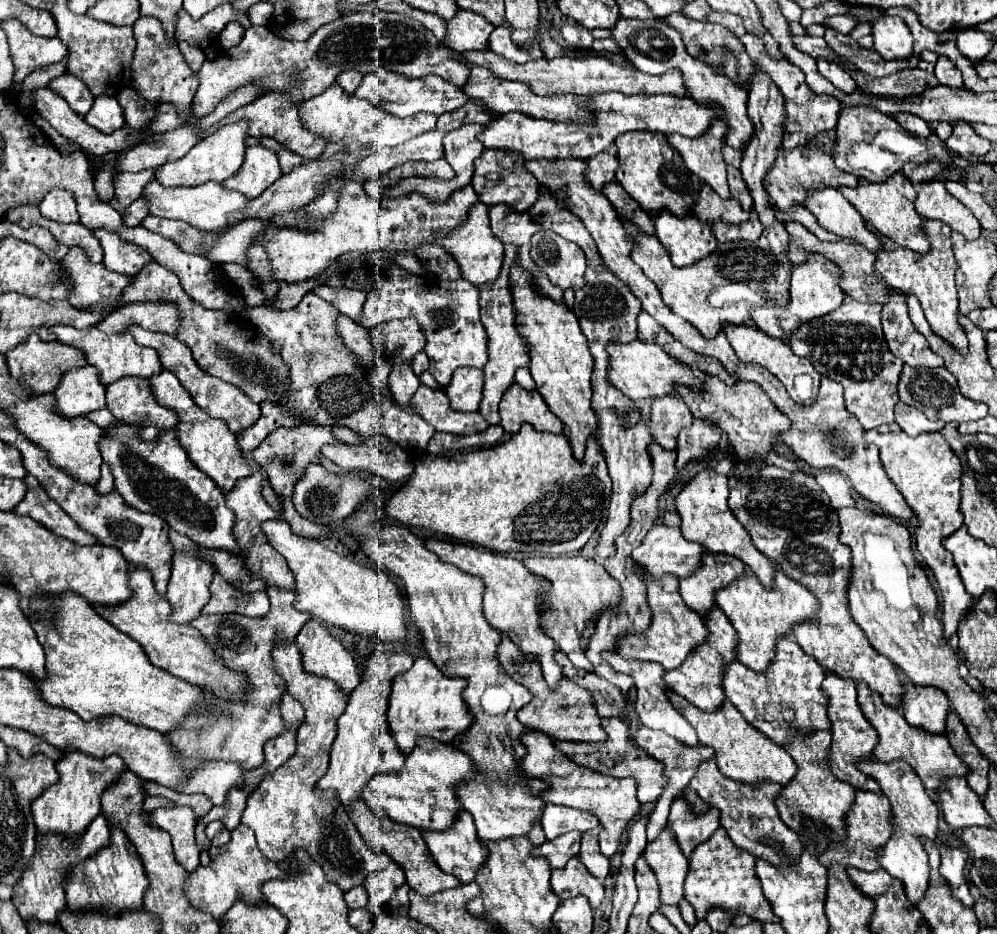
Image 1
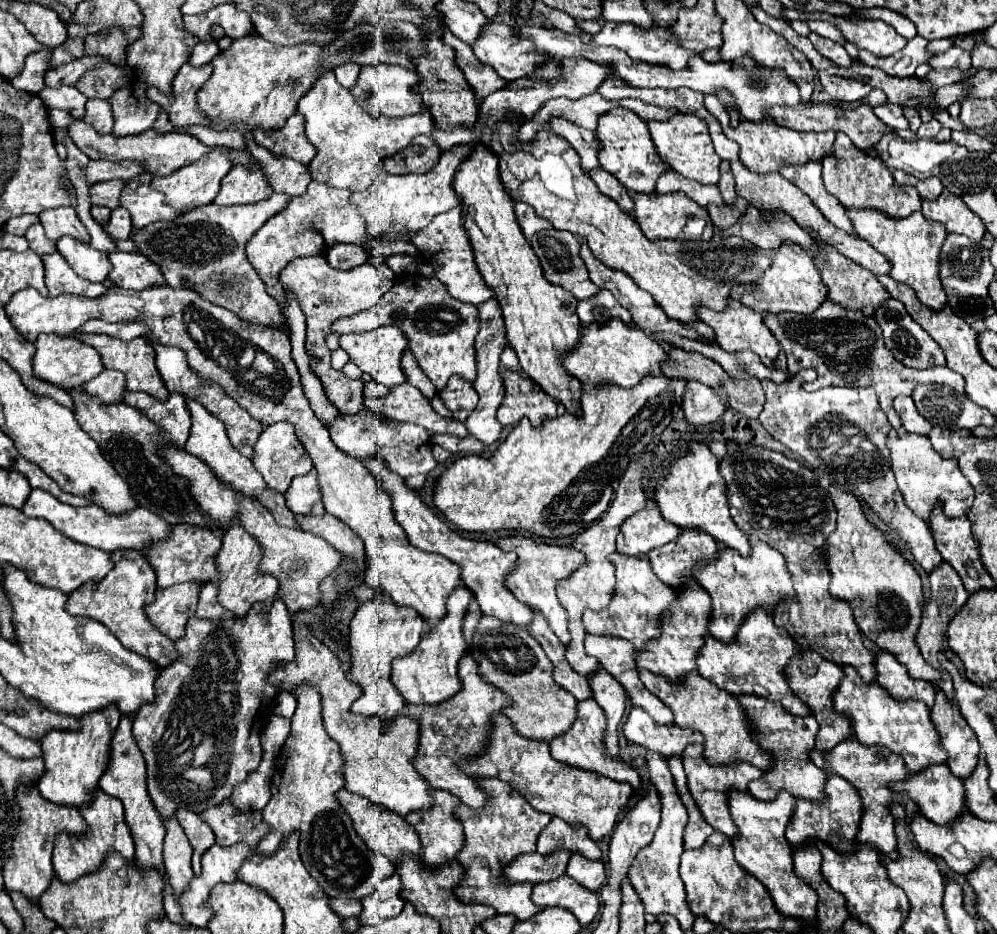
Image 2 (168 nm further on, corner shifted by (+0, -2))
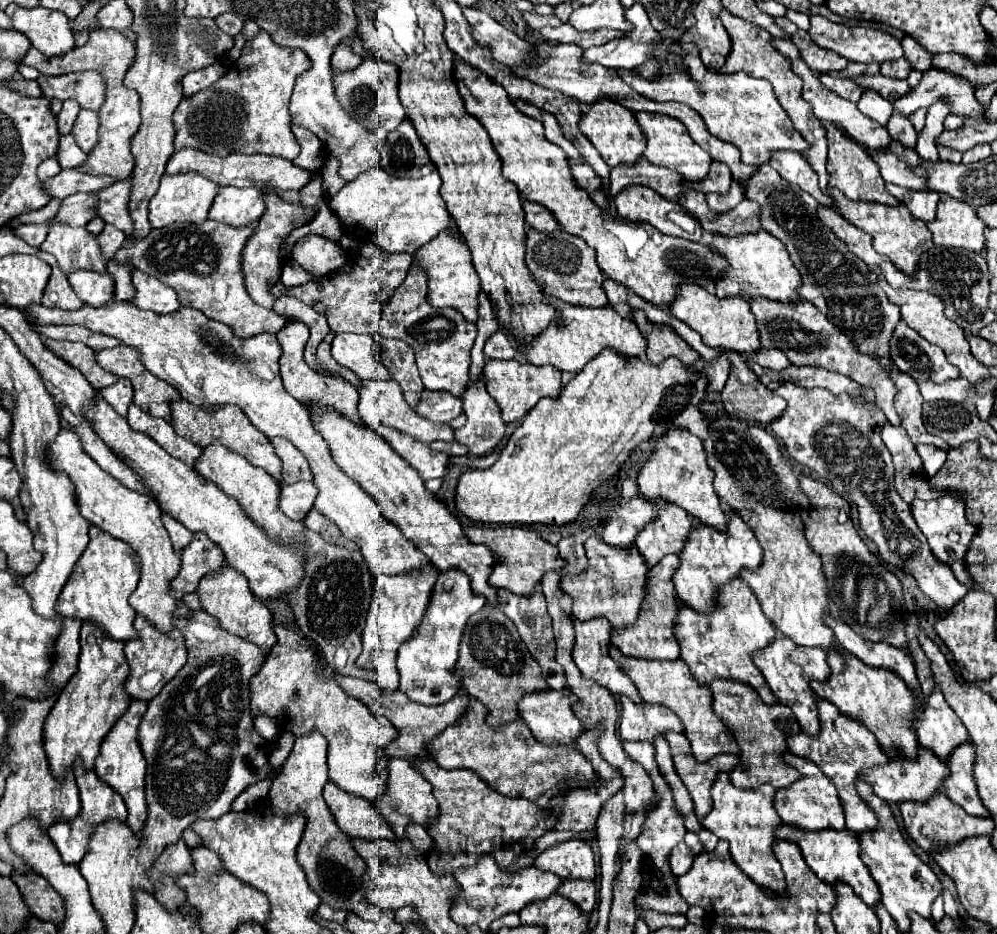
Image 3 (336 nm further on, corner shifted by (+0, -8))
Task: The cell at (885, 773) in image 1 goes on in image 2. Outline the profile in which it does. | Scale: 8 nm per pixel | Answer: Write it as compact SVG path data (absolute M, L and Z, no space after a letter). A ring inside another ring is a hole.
M847 738L831 750L811 750L811 762L815 762L815 766L827 774L837 774L855 786L863 798L863 818L857 838L863 842L873 842L879 852L887 854L889 858L897 858L897 840L893 832L895 818L887 808L891 802L895 802L895 792L889 790L887 782L901 782L909 776L903 758L899 758L899 754L891 754L891 750L883 750L883 746L863 746L855 738Z

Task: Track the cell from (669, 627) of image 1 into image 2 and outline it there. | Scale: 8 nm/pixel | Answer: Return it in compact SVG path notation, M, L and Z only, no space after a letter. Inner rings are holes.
M611 554L611 562L615 562L615 594L611 604L599 612L587 610L583 612L583 626L589 634L607 634L607 636L621 636L629 640L637 650L645 648L645 642L659 636L659 614L667 610L667 606L675 600L675 592L671 586L661 582L655 572L651 570L649 558L645 554L627 556L627 554Z

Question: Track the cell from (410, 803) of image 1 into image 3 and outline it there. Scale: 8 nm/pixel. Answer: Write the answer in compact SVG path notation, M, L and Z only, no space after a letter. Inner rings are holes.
M283 626L275 628L277 644L263 664L263 672L251 682L251 710L255 716L267 714L279 724L279 732L293 732L295 736L317 728L329 744L329 780L341 790L365 798L371 804L387 792L389 768L385 748L399 736L387 718L371 714L371 710L353 696L347 696L335 680L323 674L309 642Z

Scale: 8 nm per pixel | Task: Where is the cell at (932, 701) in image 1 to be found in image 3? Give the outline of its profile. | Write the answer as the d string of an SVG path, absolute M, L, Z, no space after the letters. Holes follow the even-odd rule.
M831 616L827 618L827 624L831 624L831 628L835 632L835 638L843 646L843 650L851 652L855 658L859 658L867 666L885 668L885 670L895 672L915 692L917 698L923 696L917 674L915 674L915 664L913 664L909 654L899 652L897 648L893 648L891 644L885 644L885 642L865 640L859 634L855 634L847 624L837 622Z

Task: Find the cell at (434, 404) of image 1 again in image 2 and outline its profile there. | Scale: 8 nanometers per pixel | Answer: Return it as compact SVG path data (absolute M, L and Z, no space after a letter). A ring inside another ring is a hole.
M411 384L395 386L389 390L385 398L365 398L365 408L383 414L385 418L401 420L401 422L415 422L423 428L427 428L431 434L443 432L443 434L455 434L455 436L467 436L467 430L461 422L441 418L429 404L427 398L419 390L415 390Z

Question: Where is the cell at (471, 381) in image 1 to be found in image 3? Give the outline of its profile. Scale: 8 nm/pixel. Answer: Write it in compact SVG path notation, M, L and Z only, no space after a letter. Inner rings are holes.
M425 390L415 410L431 422L449 422L463 414L463 404L461 404L461 398L455 398L449 392Z

